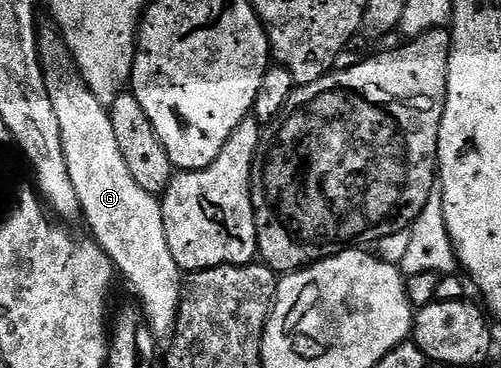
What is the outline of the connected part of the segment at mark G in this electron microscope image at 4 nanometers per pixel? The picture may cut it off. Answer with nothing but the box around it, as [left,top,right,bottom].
[37,26,184,340]

